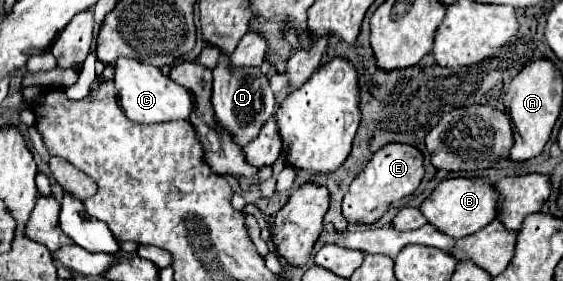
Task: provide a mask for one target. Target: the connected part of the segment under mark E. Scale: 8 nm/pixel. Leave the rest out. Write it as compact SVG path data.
M391 143L379 149L375 157L365 165L365 169L353 179L345 199L343 199L343 217L349 223L375 223L393 201L399 201L411 195L423 179L423 155L417 147L409 147L403 143Z

